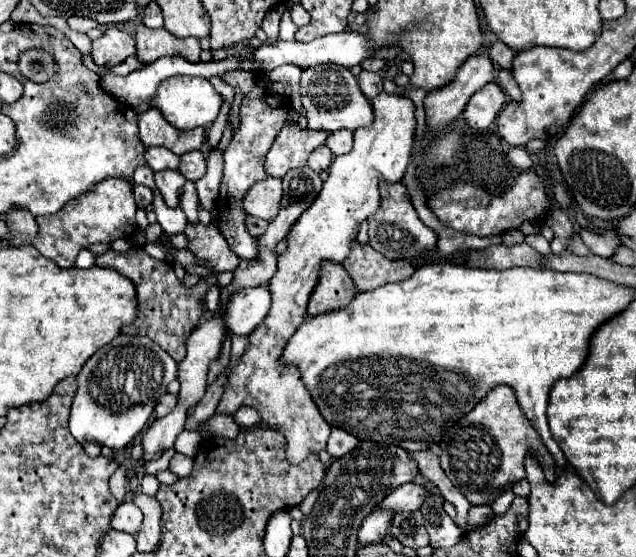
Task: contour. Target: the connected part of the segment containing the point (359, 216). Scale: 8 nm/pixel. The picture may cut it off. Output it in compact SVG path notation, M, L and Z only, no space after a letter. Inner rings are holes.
M381 92L373 98L371 106L375 114L373 124L355 130L353 150L333 160L329 178L323 182L323 190L287 234L287 250L279 254L277 272L269 280L269 292L273 296L271 310L255 332L249 334L247 352L239 358L235 368L227 372L227 384L223 386L223 396L217 406L217 414L233 414L241 406L255 408L269 428L277 428L287 436L287 460L291 464L303 462L311 452L325 450L331 426L317 410L303 384L299 368L281 362L283 348L291 334L309 316L307 300L319 282L321 262L329 260L343 264L343 260L347 260L361 222L379 208L379 178L385 176L387 182L401 182L413 148L413 102L405 96ZM375 166L385 166L385 170L377 170Z

